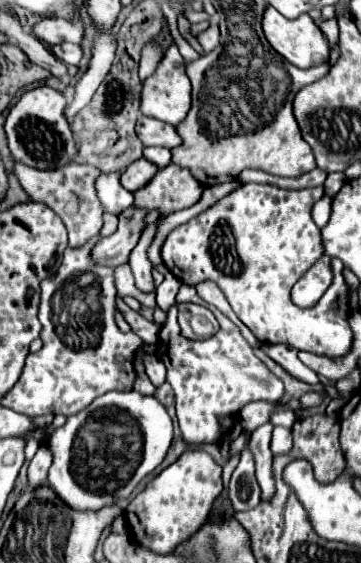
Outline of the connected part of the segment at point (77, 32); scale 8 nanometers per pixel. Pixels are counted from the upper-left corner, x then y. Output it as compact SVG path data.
M43 18L35 24L35 34L39 40L43 40L49 46L61 44L61 42L81 42L85 32L81 24L73 24L63 18Z

